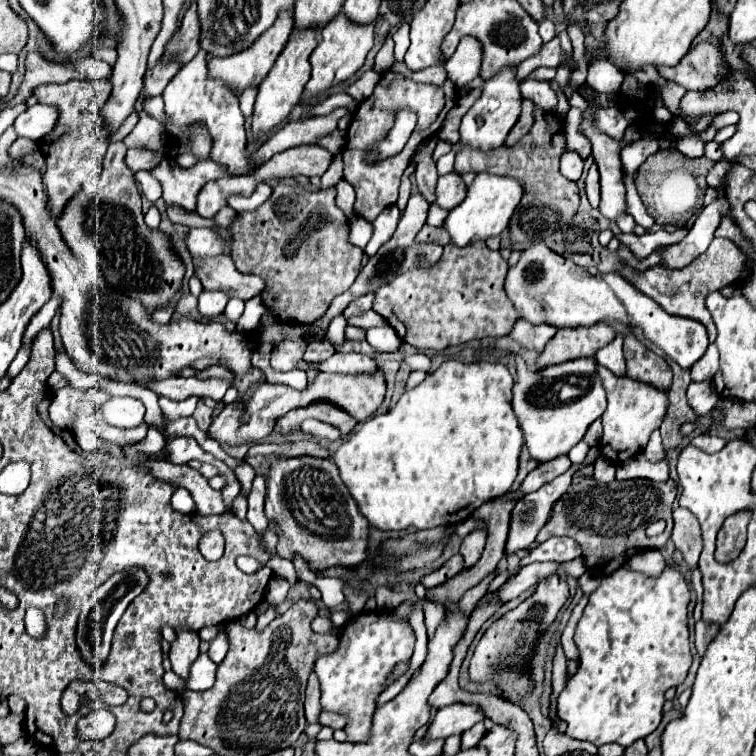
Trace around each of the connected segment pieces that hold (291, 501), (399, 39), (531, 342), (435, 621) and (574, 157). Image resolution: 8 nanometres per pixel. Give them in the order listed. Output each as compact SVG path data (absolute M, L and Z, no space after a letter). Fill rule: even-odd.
M302 456L274 462L264 508L266 518L280 526L278 554L284 558L300 554L314 572L328 566L358 566L368 558L368 520L348 496L332 460Z
M402 24L402 26L394 32L394 36L392 36L394 42L396 42L396 48L394 48L394 52L396 52L396 60L402 60L404 54L406 54L406 50L408 50L408 44L410 44L408 30L410 30L410 26L408 26L408 24Z
M520 318L520 320L514 324L514 328L510 330L508 338L516 340L518 344L522 344L522 346L528 348L528 350L534 350L534 352L542 354L546 342L548 342L554 334L556 334L556 328L550 326L550 324L534 326L534 324L530 324L530 322L526 322L526 320Z
M428 602L424 616L426 616L428 638L432 638L432 636L434 636L434 632L436 632L436 628L438 628L438 624L444 620L444 610L442 610L440 606L436 606L436 604L430 604L430 602Z
M564 152L562 160L560 160L560 172L570 178L570 180L578 180L584 168L584 160L578 156L578 152Z

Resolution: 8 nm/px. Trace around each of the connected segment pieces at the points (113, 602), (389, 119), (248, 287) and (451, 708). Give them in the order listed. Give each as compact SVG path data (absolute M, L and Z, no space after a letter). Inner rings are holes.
M128 568L122 570L114 576L110 576L110 580L106 580L102 586L98 586L90 598L82 604L80 610L80 618L78 618L78 632L76 632L76 642L78 642L78 650L82 652L82 656L90 662L92 668L102 668L104 660L106 660L106 652L110 652L110 640L112 640L112 632L120 620L120 616L124 614L124 610L128 608L128 604L144 590L144 586L148 584L148 576L144 570L140 568Z
M384 72L380 82L376 84L374 88L374 94L370 98L366 98L356 114L354 114L354 120L346 132L346 146L344 146L344 156L346 156L346 166L344 166L344 180L348 180L354 190L356 190L356 214L366 218L366 220L376 220L376 216L386 208L386 206L392 206L398 198L398 188L400 188L400 178L402 178L402 172L406 170L406 166L410 164L410 158L412 154L416 152L418 144L424 142L426 138L434 136L444 118L440 118L440 114L448 108L452 108L452 104L458 100L458 90L454 84L450 84L450 80L446 80L442 86L434 86L434 84L416 84L400 74L394 74L394 72ZM402 108L410 108L418 114L418 122L416 122L416 128L410 136L410 140L406 142L404 150L398 152L396 156L390 156L382 162L372 162L368 164L366 162L366 154L370 148L374 148L374 144L382 142L388 132L392 130L394 126L394 120L396 120L396 112L402 110Z
M230 256L194 260L194 266L196 272L208 272L200 278L204 290L222 290L230 298L250 300L266 289L265 282L262 282L258 276L246 276L238 272Z
M448 704L446 708L440 708L428 726L428 732L424 740L438 740L448 738L454 734L462 734L464 730L472 728L474 724L482 722L484 714L478 706L470 704Z

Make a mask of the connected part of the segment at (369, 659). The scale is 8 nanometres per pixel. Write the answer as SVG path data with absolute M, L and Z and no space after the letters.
M362 612L352 616L340 632L340 648L316 660L314 672L322 688L322 710L348 714L348 724L344 728L348 732L348 742L362 742L368 738L376 698L384 690L384 680L398 662L412 656L414 640L414 632L406 622L394 620L386 612Z

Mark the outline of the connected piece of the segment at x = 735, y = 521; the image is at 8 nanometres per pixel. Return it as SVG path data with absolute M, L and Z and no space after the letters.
M744 510L737 512L724 520L718 542L716 542L716 558L720 562L734 560L746 542L746 524L750 522L751 512Z

